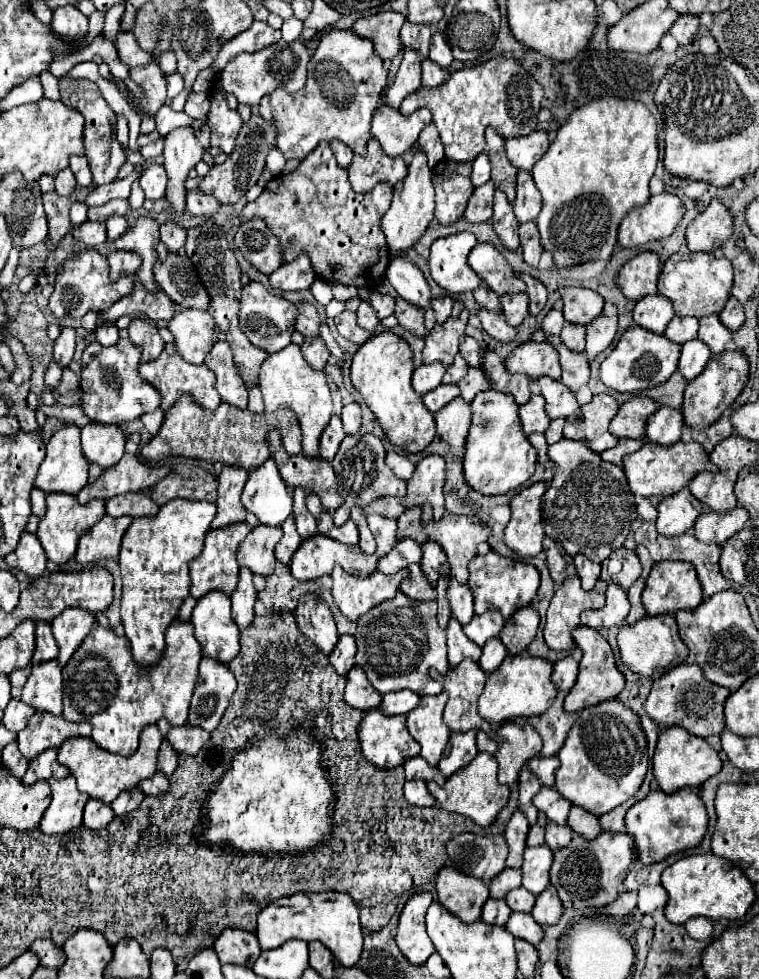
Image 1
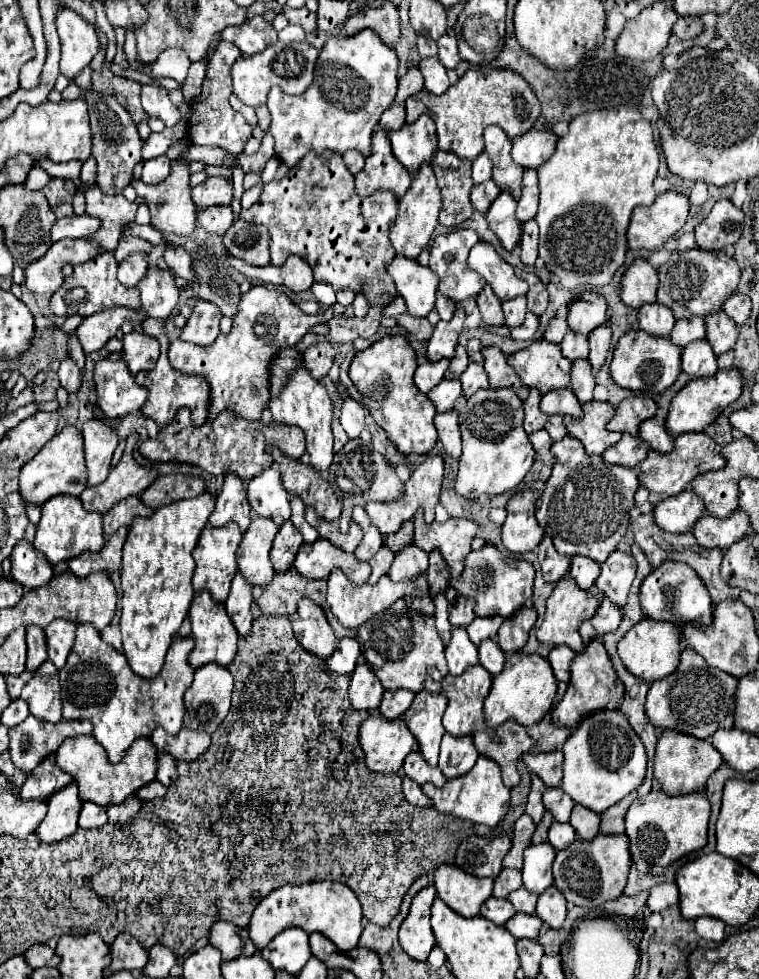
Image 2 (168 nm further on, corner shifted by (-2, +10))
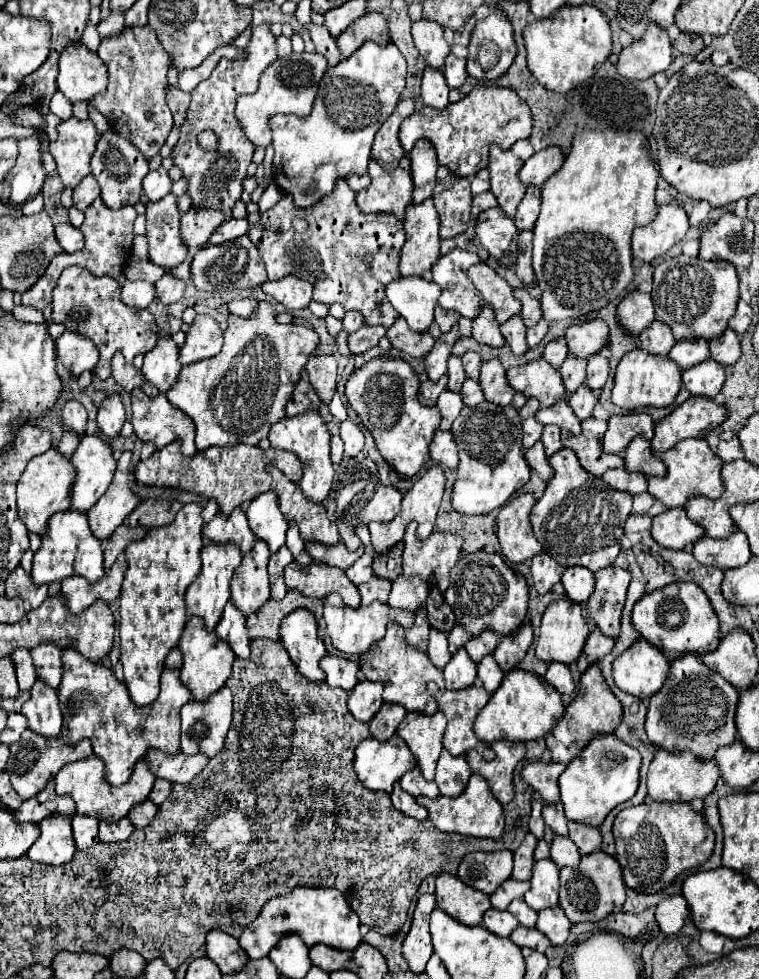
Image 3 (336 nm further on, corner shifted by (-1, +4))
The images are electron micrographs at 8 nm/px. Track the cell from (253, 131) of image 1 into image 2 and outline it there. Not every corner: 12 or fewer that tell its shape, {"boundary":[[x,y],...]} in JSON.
{"boundary":[[206,178],[192,188],[198,208],[232,202],[232,182]]}

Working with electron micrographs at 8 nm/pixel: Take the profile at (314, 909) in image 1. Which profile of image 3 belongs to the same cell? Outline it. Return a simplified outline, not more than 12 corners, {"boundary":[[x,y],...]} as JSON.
{"boundary":[[339,890],[273,898],[239,938],[251,960],[285,936],[353,950],[359,918]]}

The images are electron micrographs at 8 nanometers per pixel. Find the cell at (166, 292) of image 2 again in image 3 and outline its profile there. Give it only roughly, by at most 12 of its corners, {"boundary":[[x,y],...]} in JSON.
{"boundary":[[163,336],[145,354],[145,380],[161,394],[179,378],[179,348]]}

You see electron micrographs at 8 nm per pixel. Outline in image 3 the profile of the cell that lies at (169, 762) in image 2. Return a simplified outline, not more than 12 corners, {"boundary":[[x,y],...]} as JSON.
{"boundary":[[155,780],[149,794],[153,804],[161,806],[171,794],[171,784]]}

